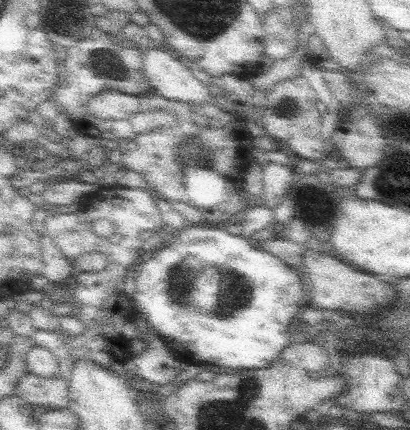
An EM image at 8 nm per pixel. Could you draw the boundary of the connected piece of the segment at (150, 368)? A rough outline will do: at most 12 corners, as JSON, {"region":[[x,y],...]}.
{"region":[[144,336],[134,358],[137,381],[159,386],[177,378],[179,360],[161,336]]}

